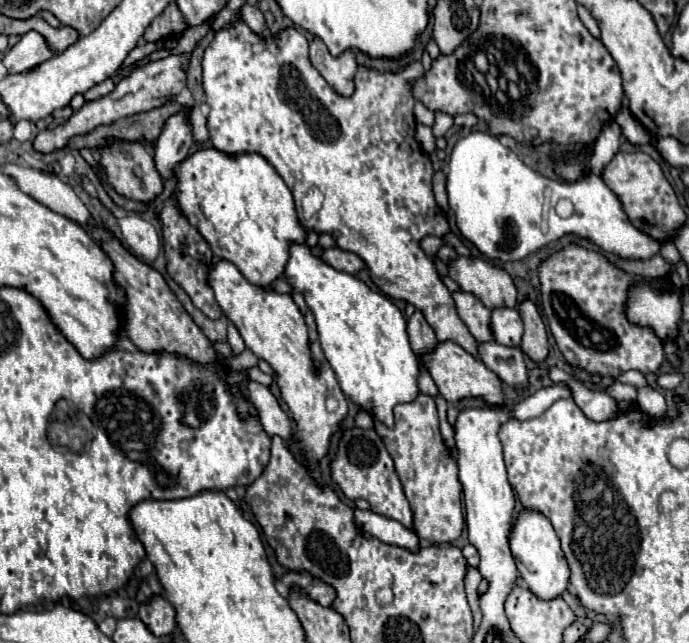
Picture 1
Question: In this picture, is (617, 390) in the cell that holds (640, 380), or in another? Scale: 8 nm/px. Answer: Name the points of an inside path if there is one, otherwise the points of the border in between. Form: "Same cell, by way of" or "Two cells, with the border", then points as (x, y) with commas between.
Two cells, with the border (617, 379), (620, 382), (623, 382), (624, 384), (635, 386), (637, 389)

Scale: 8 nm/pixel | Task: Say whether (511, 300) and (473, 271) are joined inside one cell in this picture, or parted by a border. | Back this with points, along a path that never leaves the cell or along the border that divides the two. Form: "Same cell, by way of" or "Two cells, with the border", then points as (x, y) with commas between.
Same cell, by way of (499, 279)

